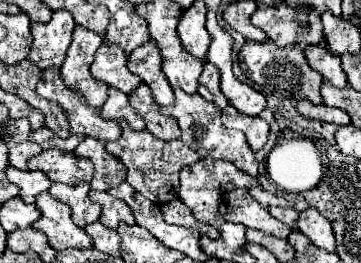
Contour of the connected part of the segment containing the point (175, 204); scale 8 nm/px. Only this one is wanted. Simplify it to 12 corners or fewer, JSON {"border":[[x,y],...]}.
{"border":[[172,198],[160,206],[166,224],[178,224],[210,238],[218,238],[214,226],[202,224],[192,210]]}

